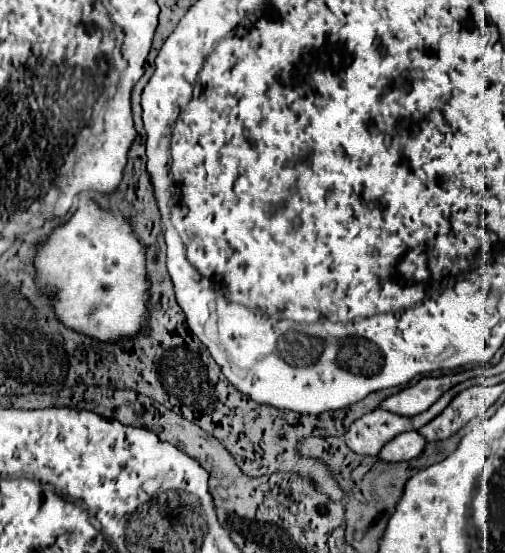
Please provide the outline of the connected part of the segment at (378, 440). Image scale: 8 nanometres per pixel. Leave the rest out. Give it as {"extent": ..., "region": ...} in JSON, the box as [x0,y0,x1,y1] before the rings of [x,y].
{"extent":[344,384,464,454],"region":[[[458,384],[456,388],[442,394],[438,402],[434,402],[426,412],[422,412],[414,418],[398,416],[388,410],[376,408],[374,412],[364,414],[360,420],[356,420],[350,426],[350,430],[344,434],[344,440],[356,454],[376,454],[394,436],[408,432],[408,430],[420,430],[424,424],[428,424],[432,418],[436,418],[450,404],[448,400],[460,390],[464,390],[464,384]]]}

